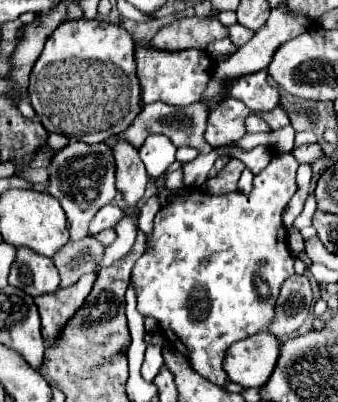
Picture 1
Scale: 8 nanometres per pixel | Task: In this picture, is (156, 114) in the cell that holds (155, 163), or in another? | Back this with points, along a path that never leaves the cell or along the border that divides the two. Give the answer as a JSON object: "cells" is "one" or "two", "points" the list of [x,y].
{"cells":"two","points":[[138,148],[141,144],[144,144],[146,137],[152,133],[161,133],[169,137],[170,141],[173,141],[177,148]]}

